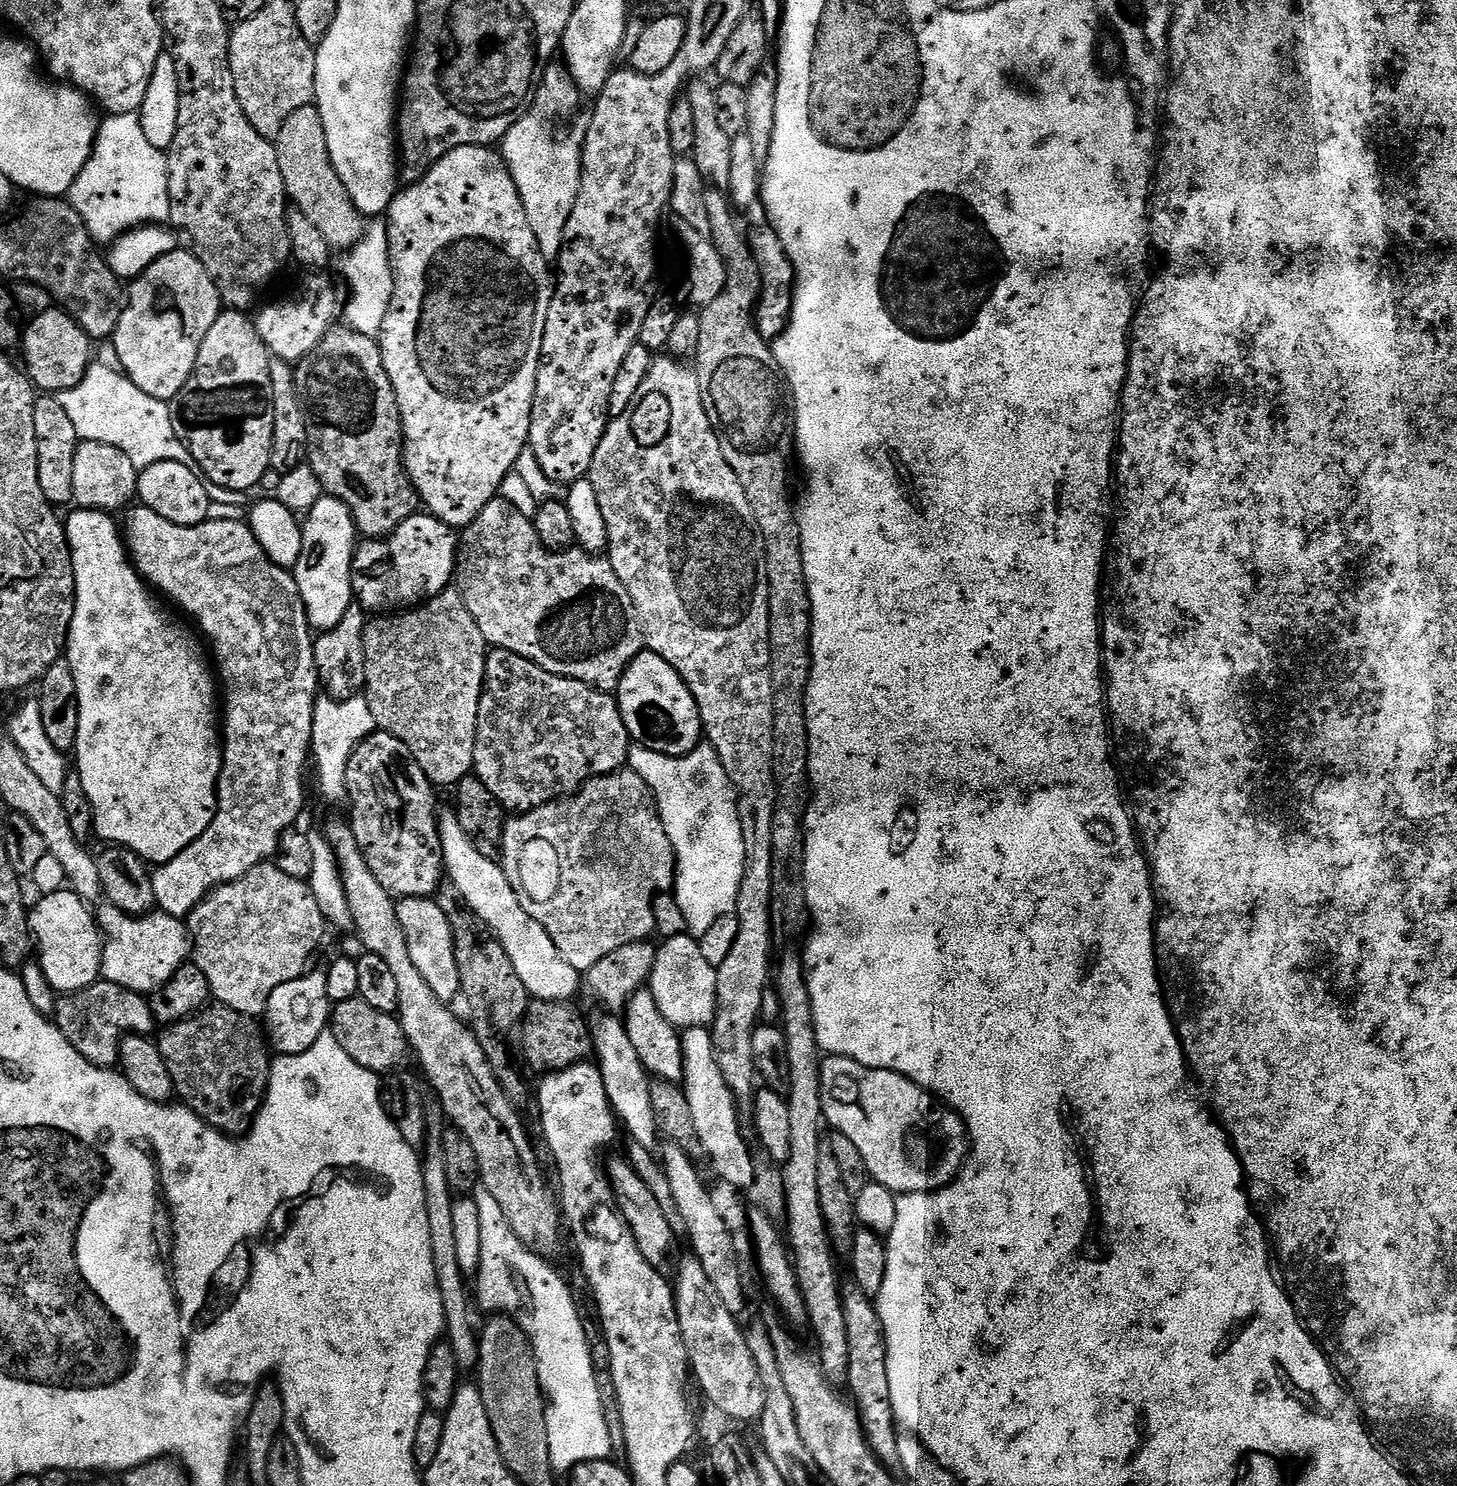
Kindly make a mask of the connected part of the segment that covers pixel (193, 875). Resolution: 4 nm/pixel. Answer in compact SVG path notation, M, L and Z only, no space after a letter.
M144 505L133 507L128 514L126 522L124 521L125 545L137 572L144 577L151 587L154 587L158 592L159 590L164 592L184 611L188 612L198 622L201 628L199 628L199 631L206 638L208 636L212 640L212 648L216 656L215 660L213 654L214 664L218 669L219 683L222 685L222 704L224 700L224 712L222 708L222 755L224 761L220 767L220 782L216 785L216 817L206 830L206 834L202 834L193 844L186 846L186 850L182 850L182 854L178 854L178 858L159 865L151 873L156 908L165 912L167 916L187 918L215 888L220 888L224 884L242 878L254 866L271 861L280 847L282 834L295 825L292 823L299 818L300 811L304 808L304 767L307 764L309 767L310 764L312 723L314 722L318 693L321 691L320 675L316 673L316 663L314 662L314 629L308 620L305 602L302 600L301 590L298 588L295 575L289 569L282 568L274 563L262 550L262 546L258 545L258 540L254 538L251 528L245 521L241 519L238 521L210 518L192 527L184 527L170 522L169 519L163 518Z

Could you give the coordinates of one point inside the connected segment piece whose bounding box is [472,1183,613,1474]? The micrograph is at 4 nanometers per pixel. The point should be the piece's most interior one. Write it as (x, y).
(512, 1278)

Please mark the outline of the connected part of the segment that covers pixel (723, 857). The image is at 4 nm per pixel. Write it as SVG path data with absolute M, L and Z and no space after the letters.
M702 742L684 756L667 756L649 748L632 746L628 750L628 764L631 771L637 772L650 786L652 795L656 798L656 807L660 810L666 834L676 855L676 902L685 915L687 931L698 938L706 934L706 930L710 930L710 926L714 926L718 918L731 916L736 910L738 886L742 886L746 862L746 846L742 842L742 822L738 818L736 792L732 789L732 783L718 754L707 742Z

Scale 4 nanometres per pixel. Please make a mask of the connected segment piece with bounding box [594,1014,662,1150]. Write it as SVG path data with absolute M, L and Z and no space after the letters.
M605 1015L605 1020L594 1024L594 1056L606 1086L608 1100L616 1114L617 1121L628 1127L628 1132L633 1141L642 1146L656 1150L661 1147L662 1133L658 1122L654 1118L654 1106L650 1103L650 1090L653 1081L642 1066L634 1045L630 1042L630 1034L626 1034L623 1019L615 1015Z

